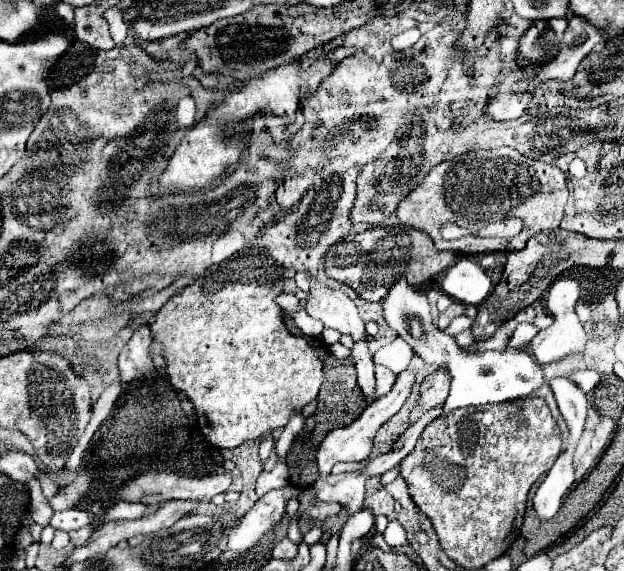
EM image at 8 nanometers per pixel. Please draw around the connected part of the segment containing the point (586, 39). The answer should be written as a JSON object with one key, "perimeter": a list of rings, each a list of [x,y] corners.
{"perimeter":[[[572,16],[568,28],[570,30],[564,34],[560,52],[554,60],[550,60],[538,70],[534,82],[570,80],[576,74],[582,58],[590,54],[596,44],[606,42],[606,28],[594,28],[588,20],[582,20],[582,16]]]}

